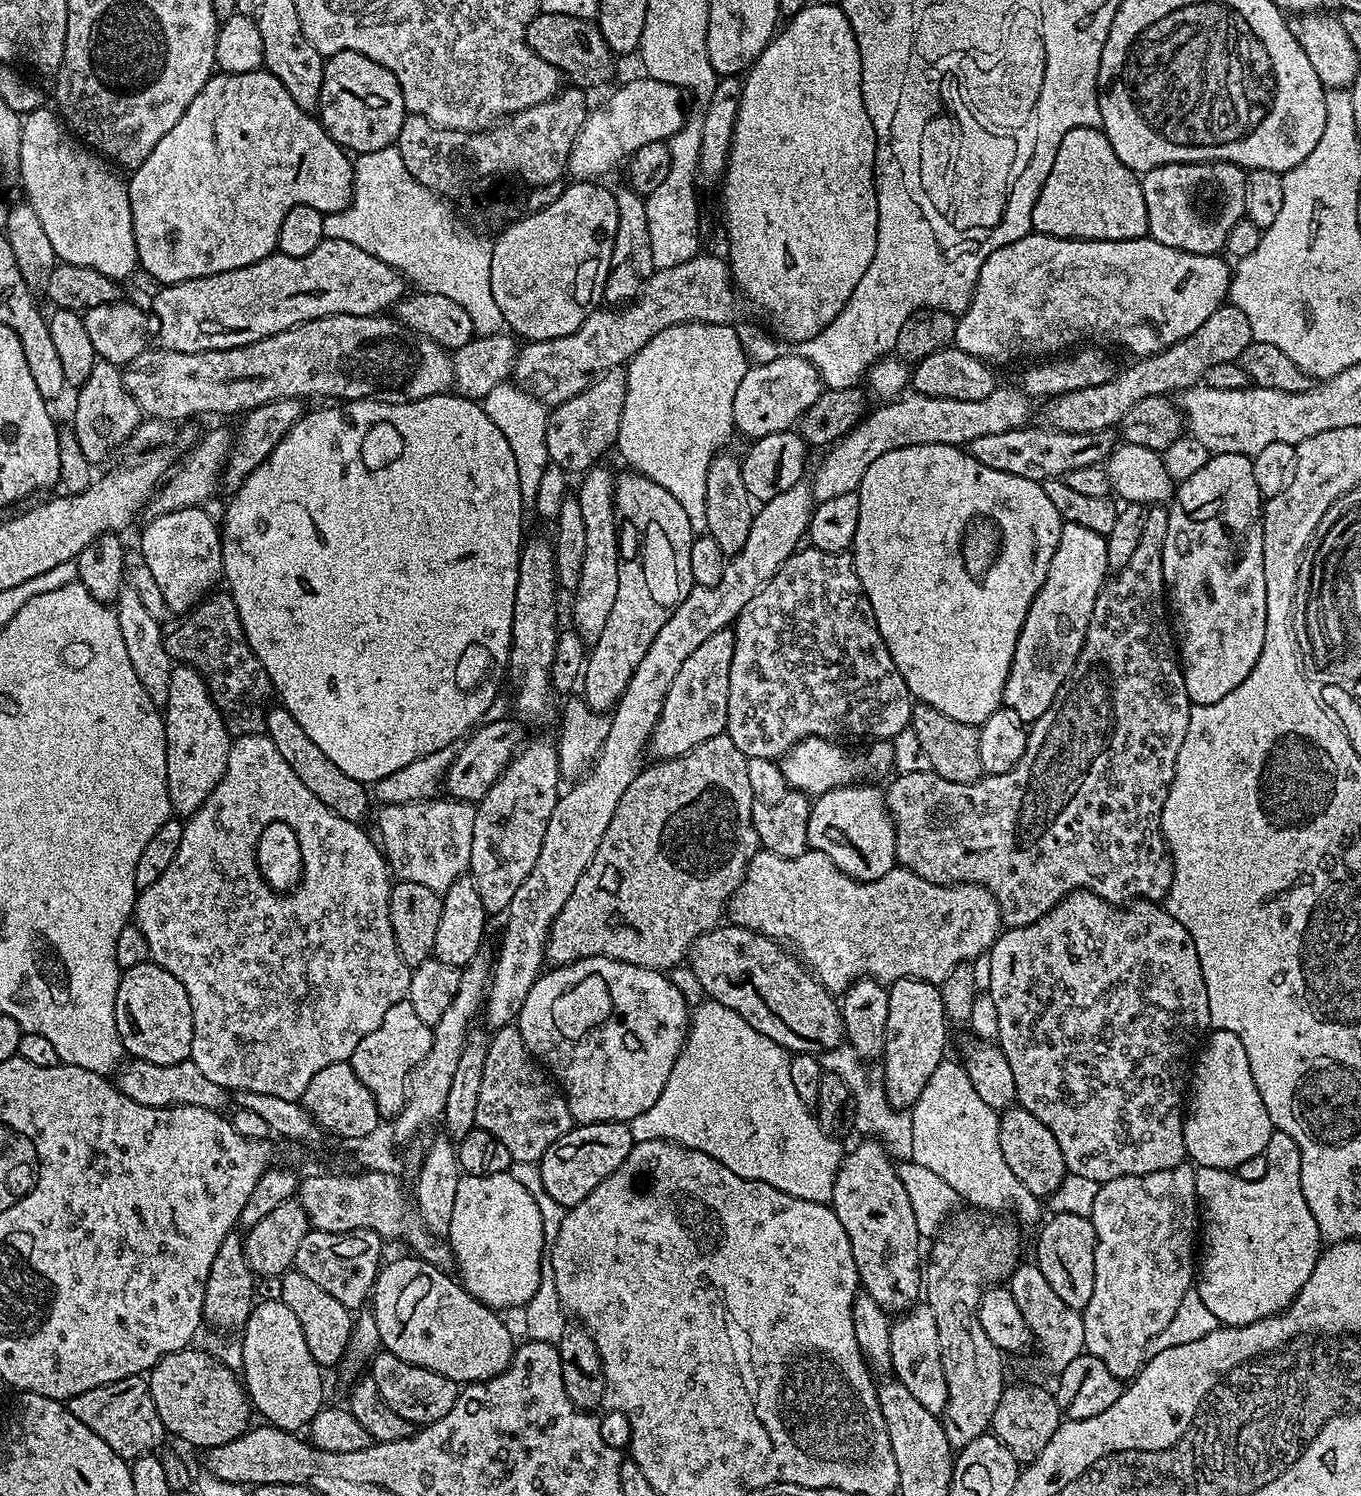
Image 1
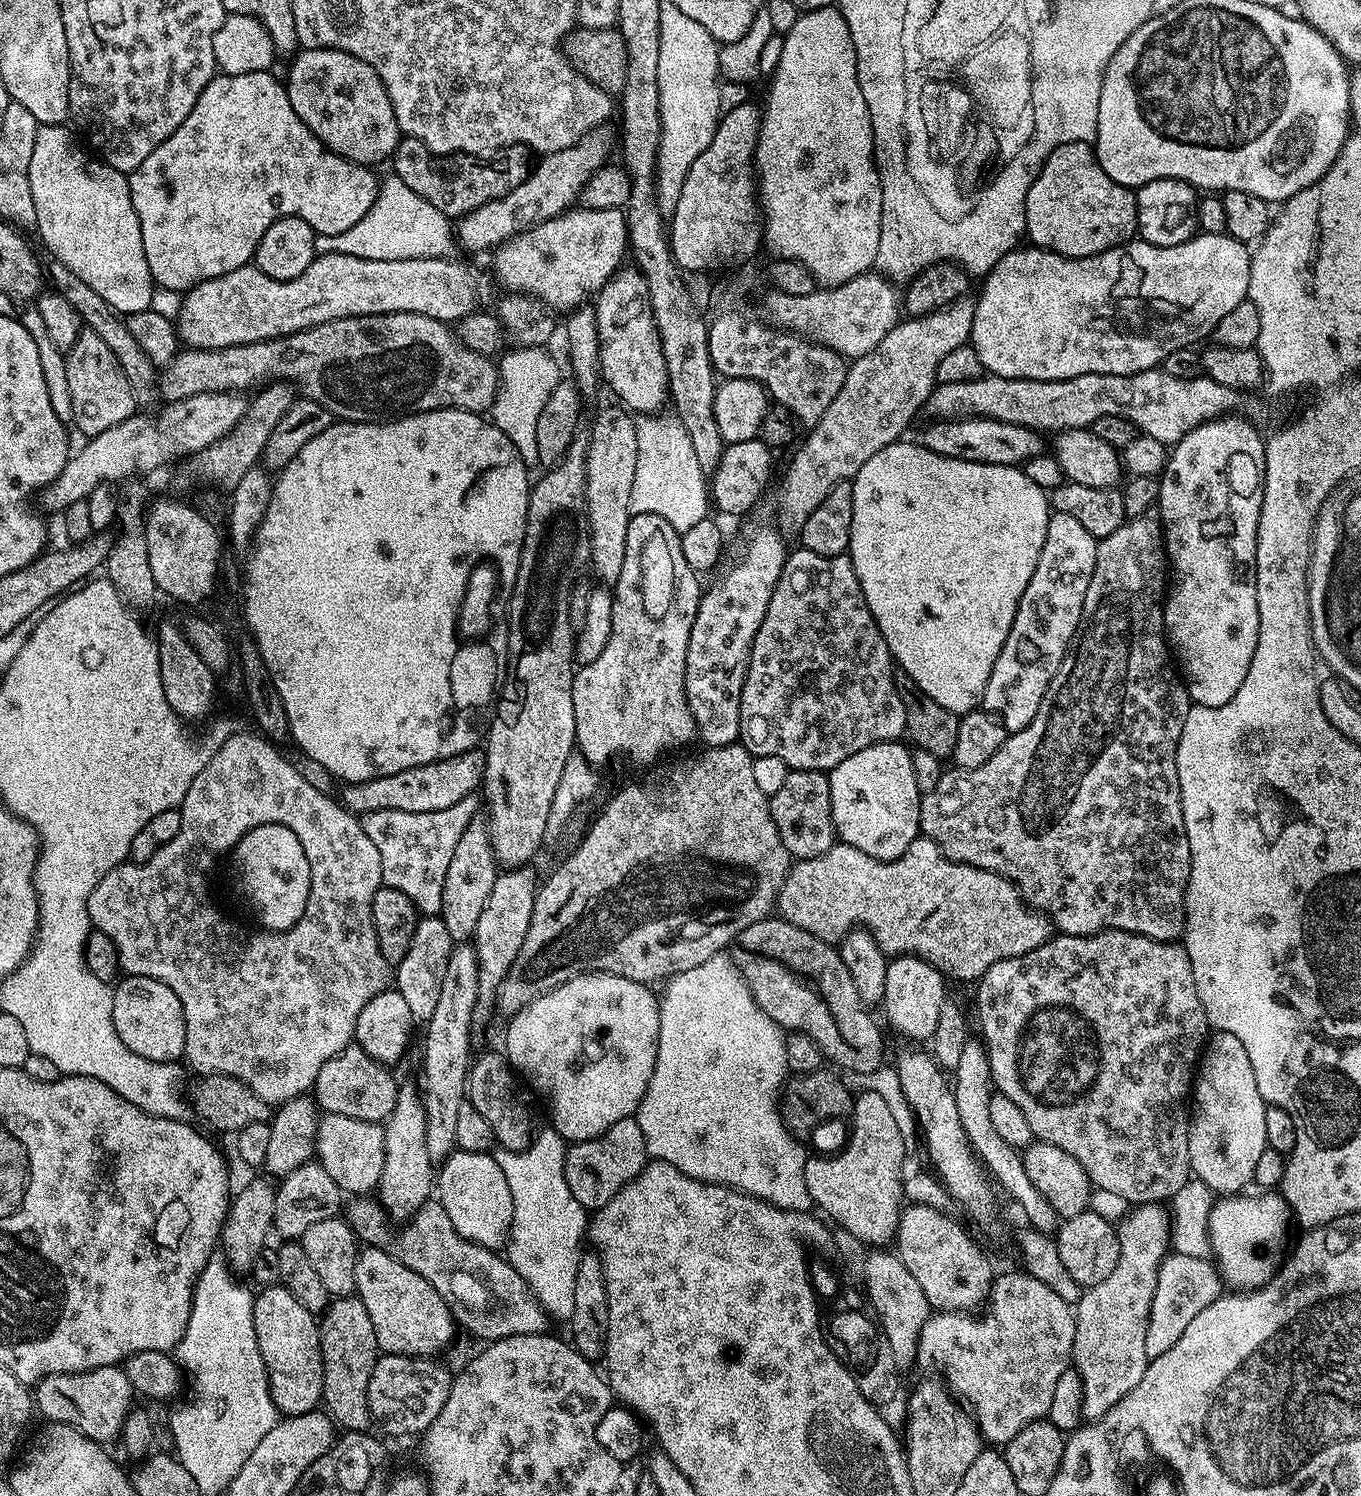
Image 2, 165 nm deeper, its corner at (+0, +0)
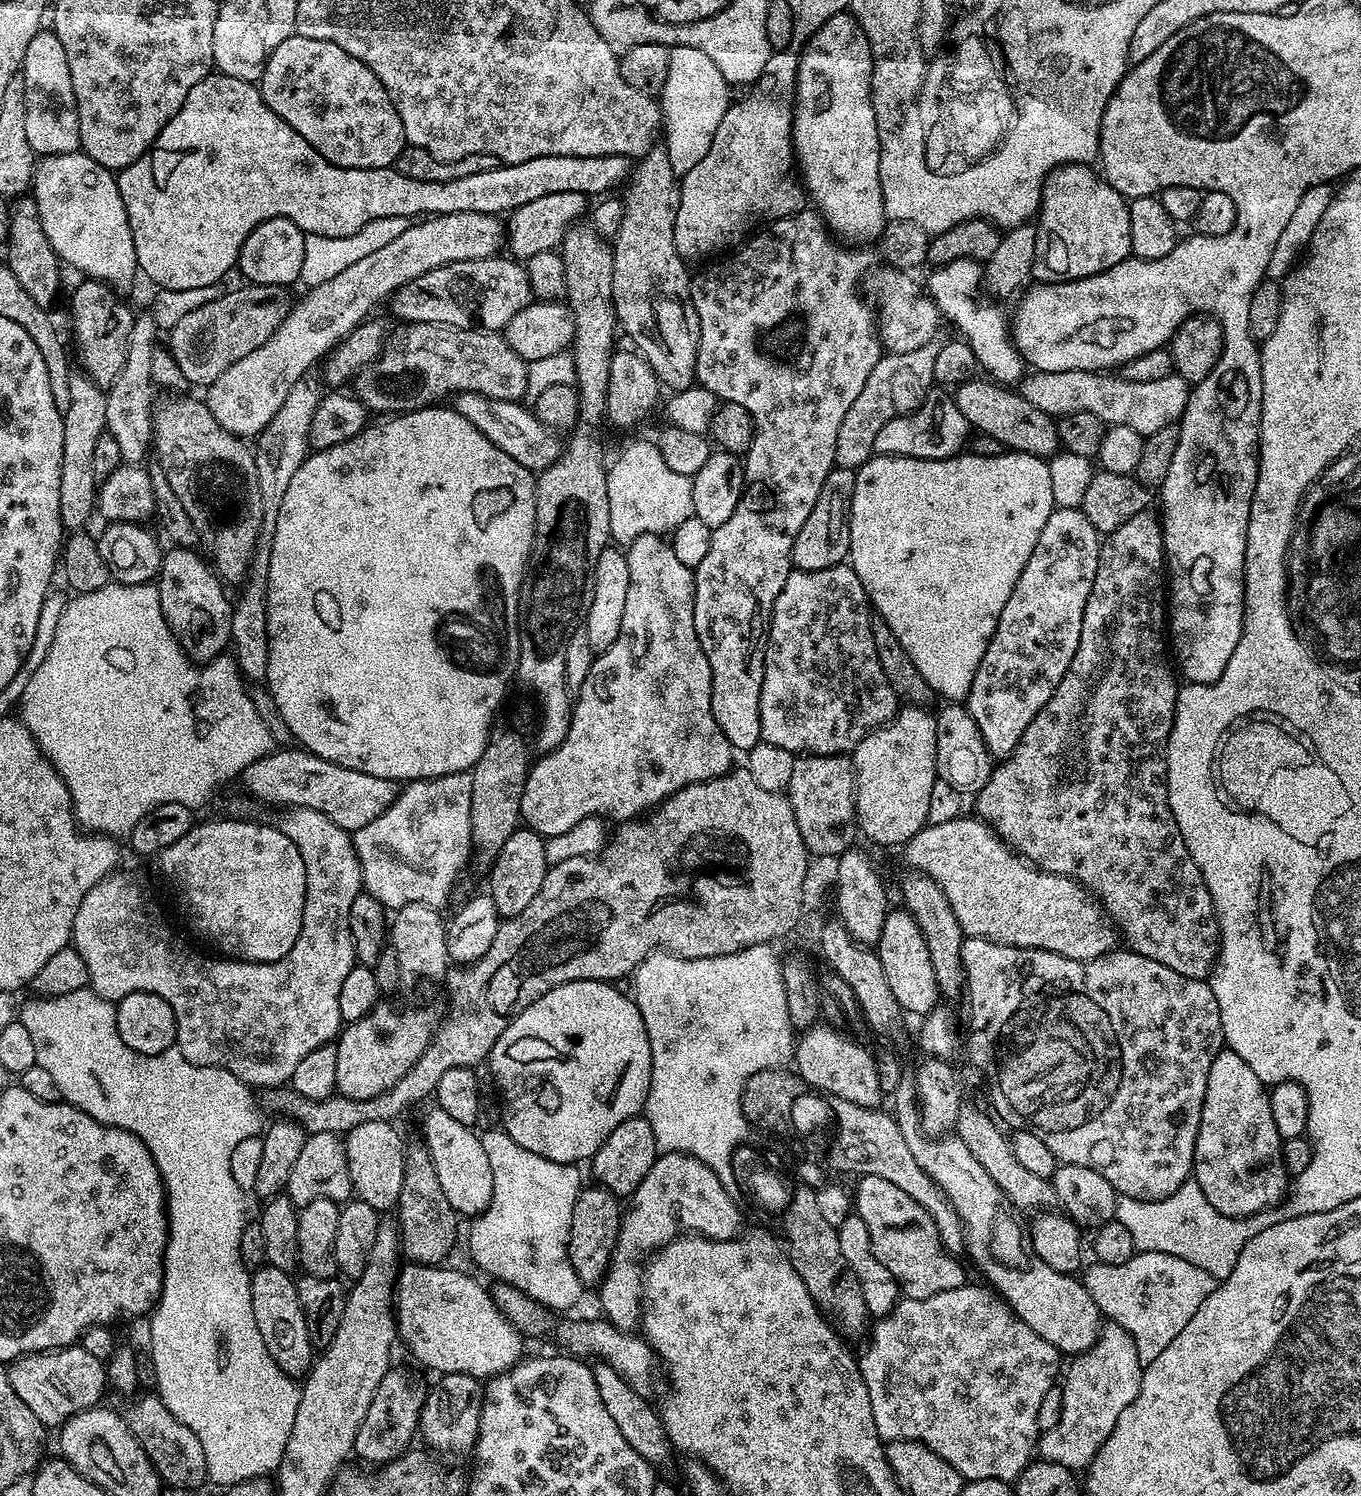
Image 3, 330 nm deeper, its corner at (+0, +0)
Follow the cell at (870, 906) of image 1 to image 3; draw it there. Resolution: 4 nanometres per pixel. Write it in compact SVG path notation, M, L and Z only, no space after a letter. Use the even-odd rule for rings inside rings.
M961 814L950 822L925 824L922 830L918 830L918 834L914 834L914 838L910 838L907 844L903 845L902 852L904 852L905 858L908 859L907 867L909 869L925 872L930 878L934 878L934 882L938 882L942 886L942 890L946 894L946 902L950 902L950 910L954 910L954 918L958 918L958 926L962 926L965 937L981 936L990 942L998 942L1006 946L1041 948L1042 950L1050 950L1054 954L1062 954L1066 958L1074 958L1075 960L1093 960L1099 956L1105 956L1107 952L1111 952L1117 947L1117 929L1106 915L1103 907L1098 903L1096 897L1088 889L1076 883L1075 880L1071 880L1068 876L1056 876L1052 872L1046 872L1044 869L1036 867L1035 864L1029 864L1023 856L1013 852L990 825L985 824L983 820L975 815L969 814L967 816L967 814Z

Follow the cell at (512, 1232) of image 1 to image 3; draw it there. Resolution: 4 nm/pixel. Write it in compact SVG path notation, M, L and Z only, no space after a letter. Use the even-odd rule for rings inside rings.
M432 1106L424 1116L423 1143L428 1146L428 1153L434 1162L434 1171L438 1174L438 1182L442 1182L442 1190L449 1200L450 1206L461 1217L475 1218L490 1206L494 1194L494 1179L490 1170L490 1161L486 1150L482 1148L480 1136L467 1124L450 1118L446 1110Z

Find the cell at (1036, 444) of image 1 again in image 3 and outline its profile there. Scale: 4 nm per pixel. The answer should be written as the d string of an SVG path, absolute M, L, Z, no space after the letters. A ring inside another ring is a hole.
M932 390L919 401L913 412L897 414L878 430L878 438L874 438L874 453L882 456L909 456L919 460L948 460L951 456L965 451L964 443L968 440L970 429L966 418L962 418L962 410L958 410L953 393L948 390Z

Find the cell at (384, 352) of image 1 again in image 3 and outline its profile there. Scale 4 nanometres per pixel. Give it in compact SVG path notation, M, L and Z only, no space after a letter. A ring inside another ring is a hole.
M405 323L404 328L381 352L375 364L368 365L355 377L354 395L368 407L369 413L403 414L435 405L443 396L458 392L480 392L488 400L525 399L528 391L528 361L523 360L505 342L503 335L485 332L480 328L452 328L448 324Z

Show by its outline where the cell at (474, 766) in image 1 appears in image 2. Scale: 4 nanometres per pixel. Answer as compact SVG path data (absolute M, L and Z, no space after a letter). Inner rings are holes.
M479 751L463 752L450 758L435 760L410 770L398 770L398 774L386 774L357 784L345 783L338 793L345 808L353 814L367 814L378 810L402 810L410 814L426 814L434 810L446 810L454 802L475 793L484 779L484 756Z

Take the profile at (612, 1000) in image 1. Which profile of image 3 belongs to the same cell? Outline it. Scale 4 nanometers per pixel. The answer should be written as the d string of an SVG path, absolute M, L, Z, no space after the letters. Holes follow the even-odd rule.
M603 980L566 982L511 1017L494 1043L490 1063L505 1100L502 1128L525 1150L551 1162L588 1162L619 1124L643 1113L652 1077L650 1038L635 999L616 988Z

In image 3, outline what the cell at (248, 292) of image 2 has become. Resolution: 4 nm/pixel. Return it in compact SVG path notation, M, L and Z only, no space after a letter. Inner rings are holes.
M497 254L486 260L454 262L422 274L417 280L411 280L392 293L390 305L392 304L393 314L400 322L448 324L452 328L481 328L485 332L499 333L510 322L510 318L518 314L518 310L522 310L534 300L527 267L515 259L503 260L502 257L503 255Z

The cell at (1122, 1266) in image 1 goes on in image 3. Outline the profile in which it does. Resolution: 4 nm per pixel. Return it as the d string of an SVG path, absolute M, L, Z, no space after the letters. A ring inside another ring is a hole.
M1113 1322L1101 1327L1094 1346L1069 1360L1072 1361L1062 1372L1062 1418L1058 1426L1050 1426L1050 1430L1040 1433L1038 1456L1073 1470L1084 1470L1092 1463L1106 1438L1110 1438L1118 1414L1134 1402L1140 1389L1142 1365L1131 1334Z

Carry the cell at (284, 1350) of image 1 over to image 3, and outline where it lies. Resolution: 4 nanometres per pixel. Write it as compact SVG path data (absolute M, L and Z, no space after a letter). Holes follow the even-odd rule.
M271 1266L255 1269L250 1279L254 1322L258 1322L258 1334L262 1334L270 1358L278 1362L278 1366L287 1376L303 1377L314 1363L314 1341L306 1326L302 1306L298 1302L296 1280L289 1273Z

